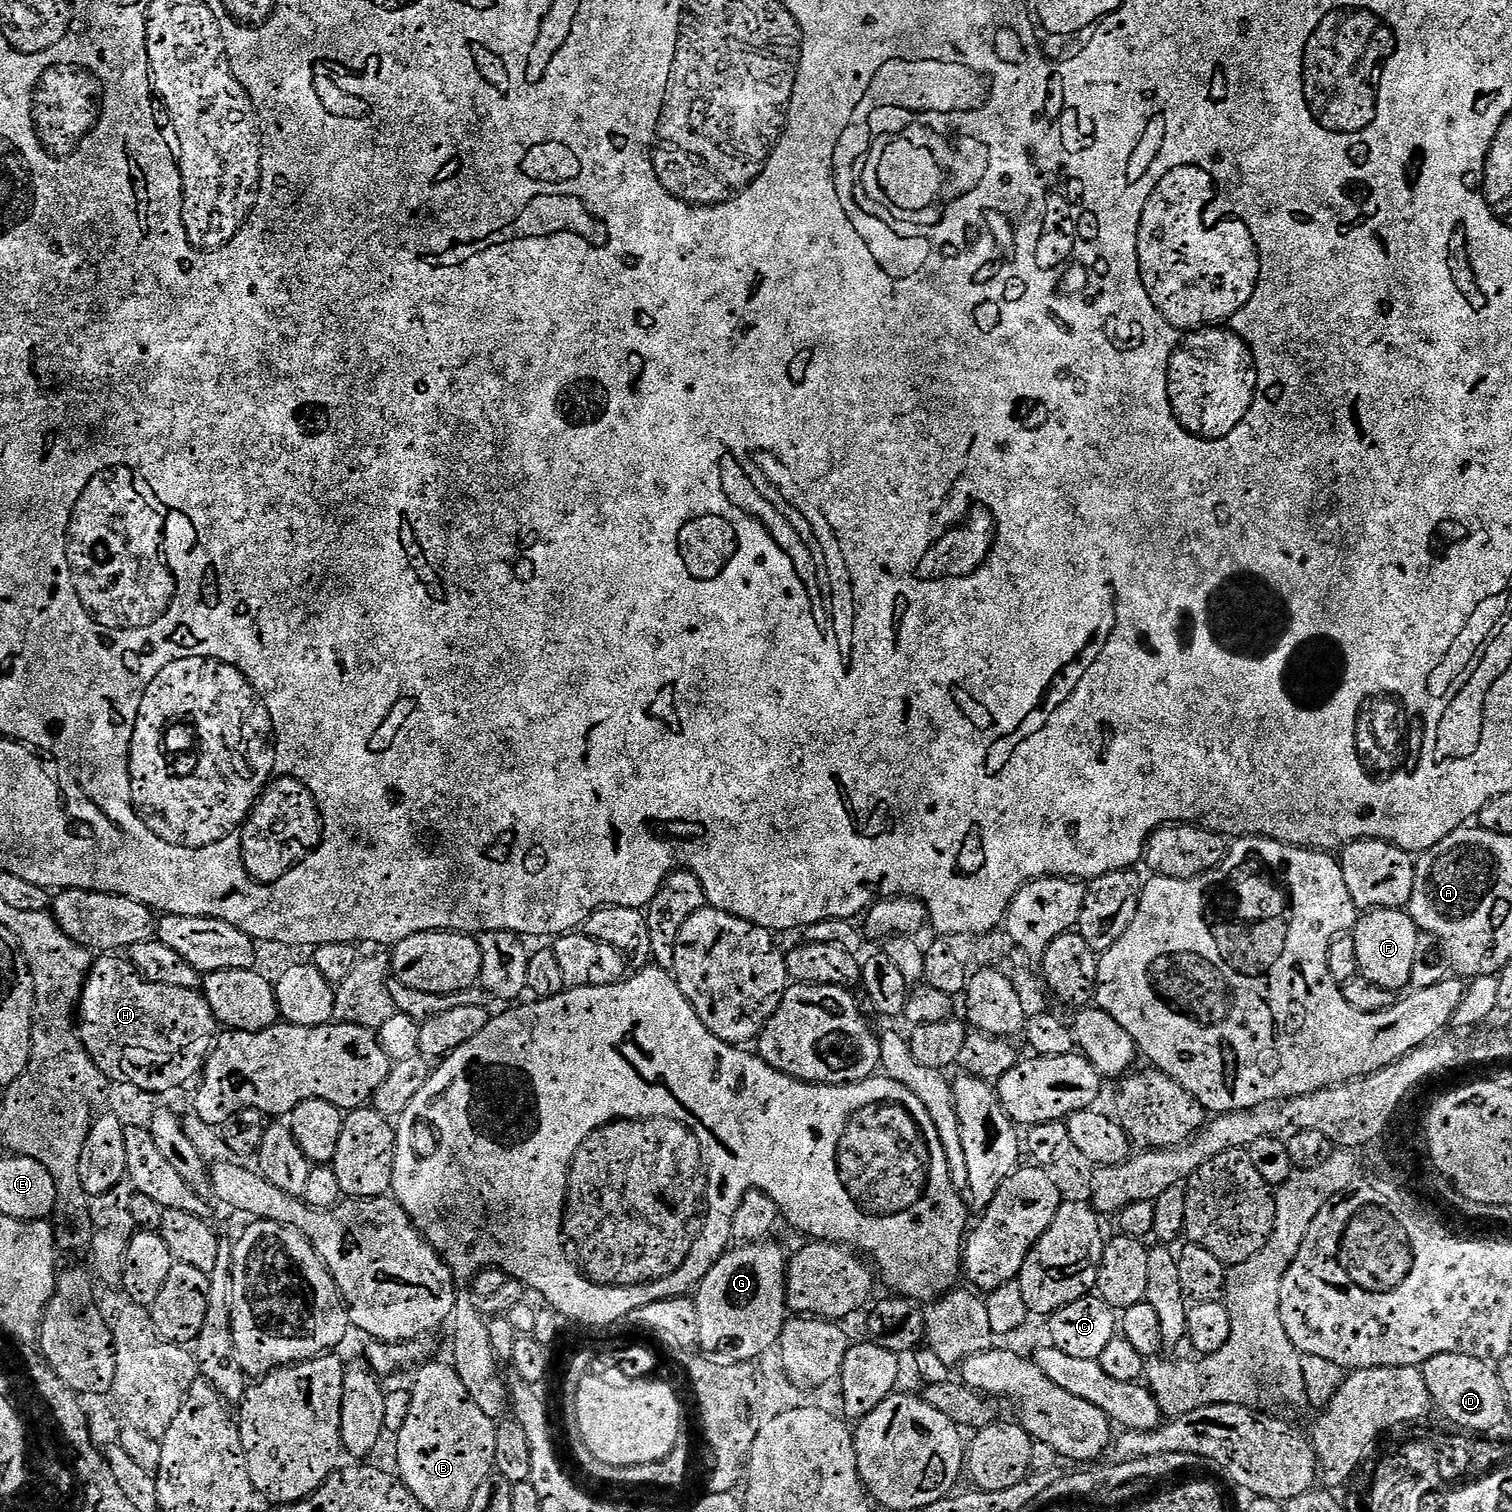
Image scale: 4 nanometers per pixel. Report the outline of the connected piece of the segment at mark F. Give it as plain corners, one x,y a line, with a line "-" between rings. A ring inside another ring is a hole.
1374,908
1357,919
1350,935
1357,951
1359,975
1372,984
1396,992
1410,985
1410,970
1414,970
1414,954
1422,944
1422,933
1407,911
1399,908

